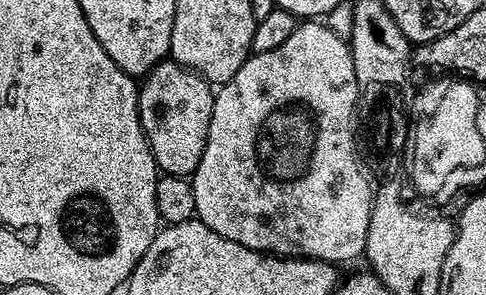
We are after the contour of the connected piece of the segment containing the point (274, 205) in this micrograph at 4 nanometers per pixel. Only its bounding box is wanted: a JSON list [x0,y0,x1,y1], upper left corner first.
[190,19,374,263]

